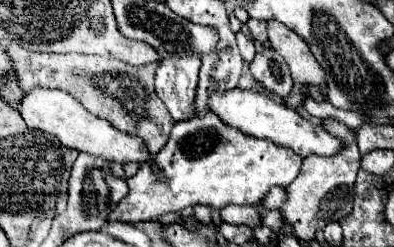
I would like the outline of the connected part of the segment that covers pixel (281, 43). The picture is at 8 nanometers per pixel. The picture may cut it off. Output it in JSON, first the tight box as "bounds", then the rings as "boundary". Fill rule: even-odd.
{"bounds":[267,19,325,109],"boundary":[[[269,19],[267,21],[267,35],[269,35],[269,43],[271,49],[275,53],[279,53],[281,57],[285,57],[285,61],[289,63],[291,71],[293,71],[293,79],[295,79],[295,89],[293,95],[289,95],[285,99],[285,105],[295,109],[303,105],[303,95],[301,95],[301,85],[309,83],[309,85],[319,85],[323,93],[325,91],[325,75],[321,75],[321,65],[317,63],[317,59],[313,57],[313,53],[309,51],[307,43],[303,43],[301,37],[297,37],[291,29],[287,29],[283,23]]]}

